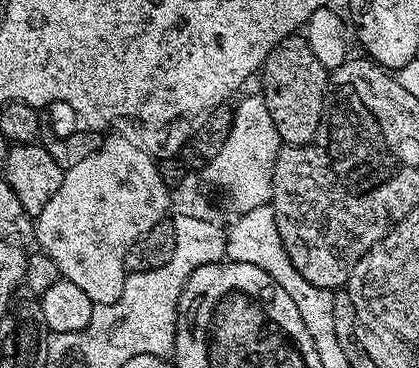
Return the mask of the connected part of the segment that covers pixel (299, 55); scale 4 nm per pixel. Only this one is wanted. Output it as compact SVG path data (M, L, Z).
M303 34L288 35L266 57L262 74L259 76L266 109L274 120L274 129L278 129L281 144L303 147L311 143L324 116L324 92L328 90L329 72L314 57Z

